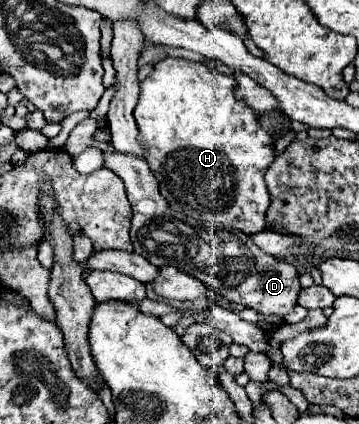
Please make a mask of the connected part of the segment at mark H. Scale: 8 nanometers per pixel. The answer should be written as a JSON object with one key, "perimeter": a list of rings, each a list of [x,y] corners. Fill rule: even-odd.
{"perimeter":[[[166,58],[140,82],[134,118],[138,124],[138,142],[146,148],[146,160],[152,174],[158,178],[160,194],[168,200],[170,208],[216,228],[234,228],[244,234],[264,230],[264,218],[270,206],[264,174],[274,162],[274,140],[262,130],[254,112],[234,98],[232,76],[224,76],[202,62]]]}

